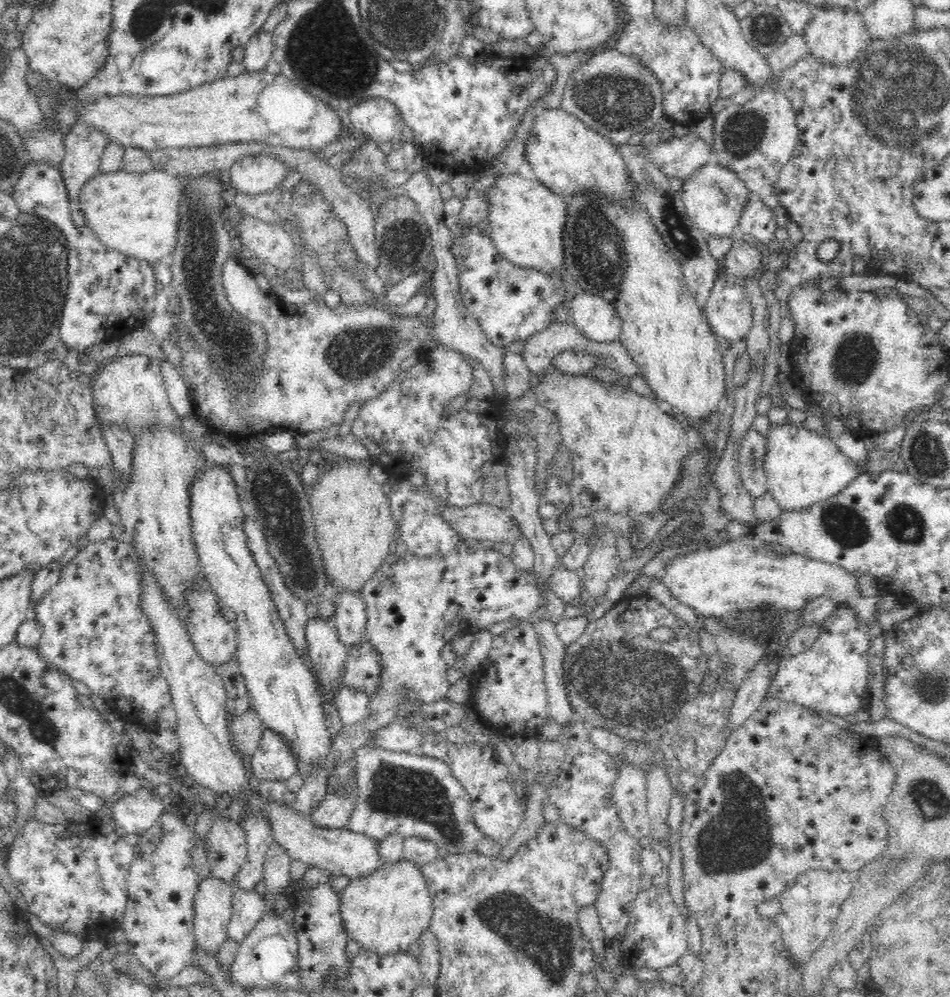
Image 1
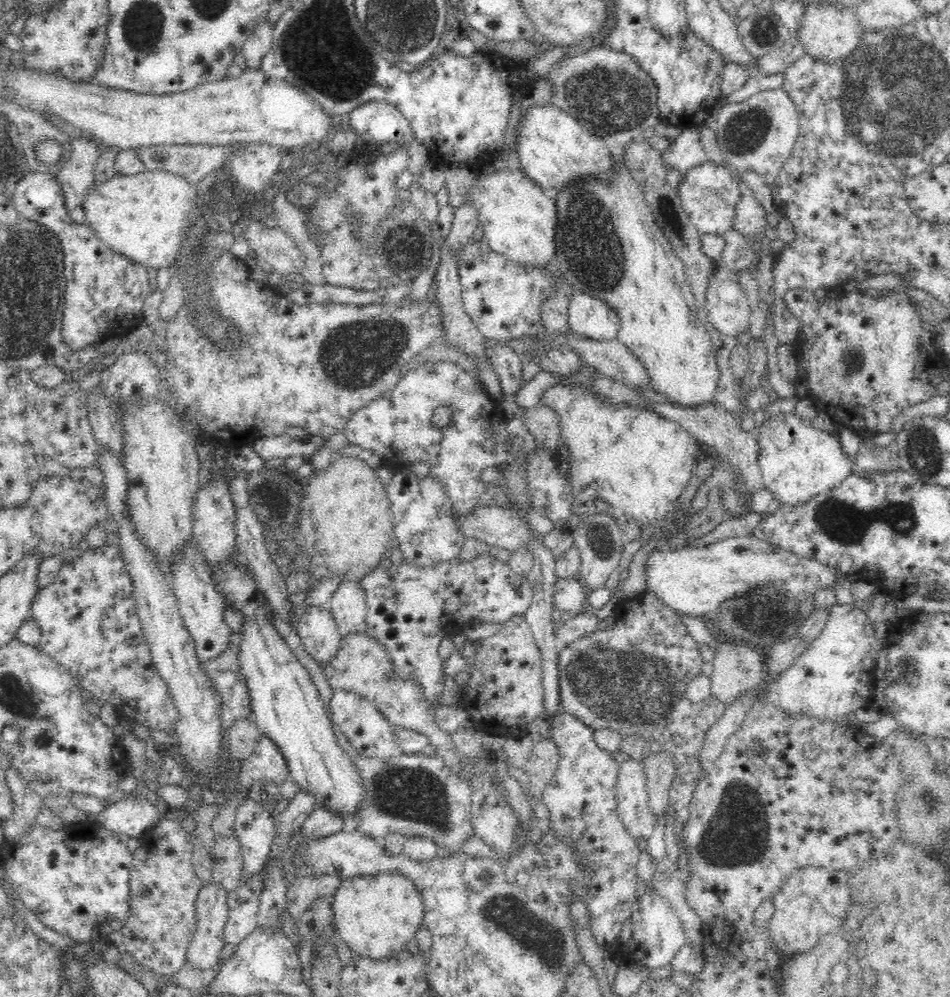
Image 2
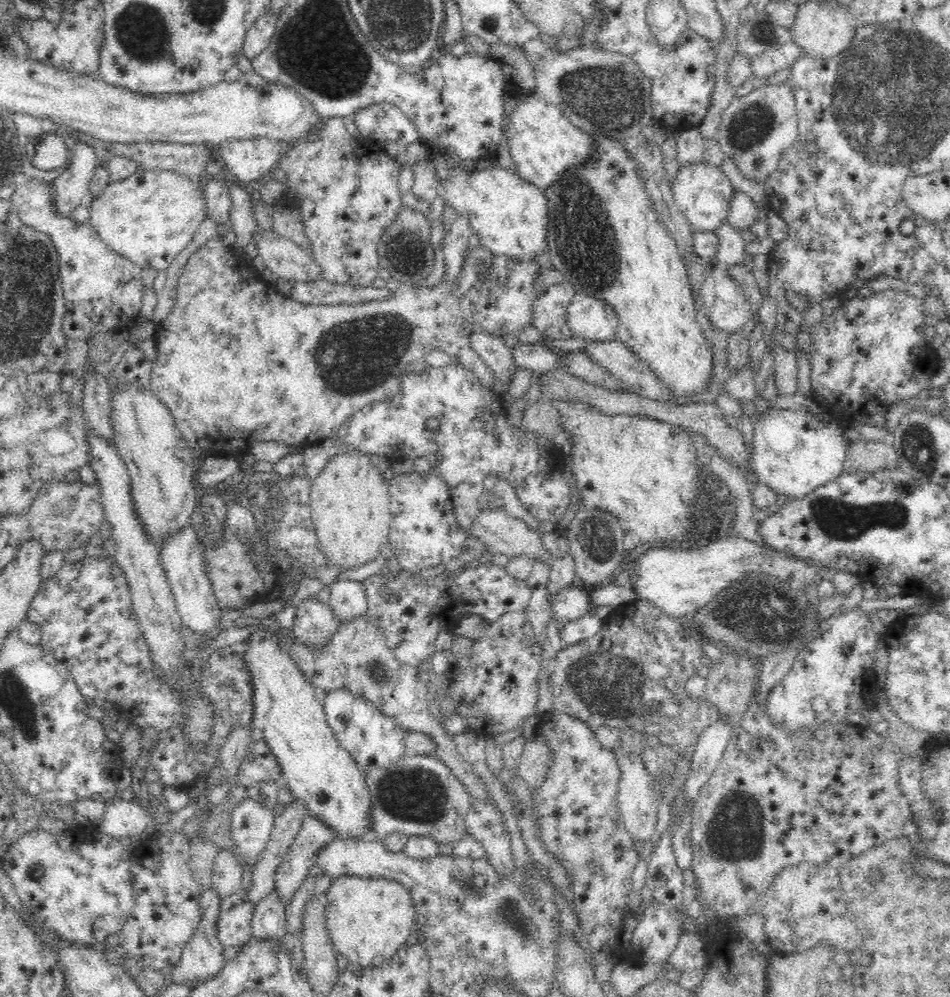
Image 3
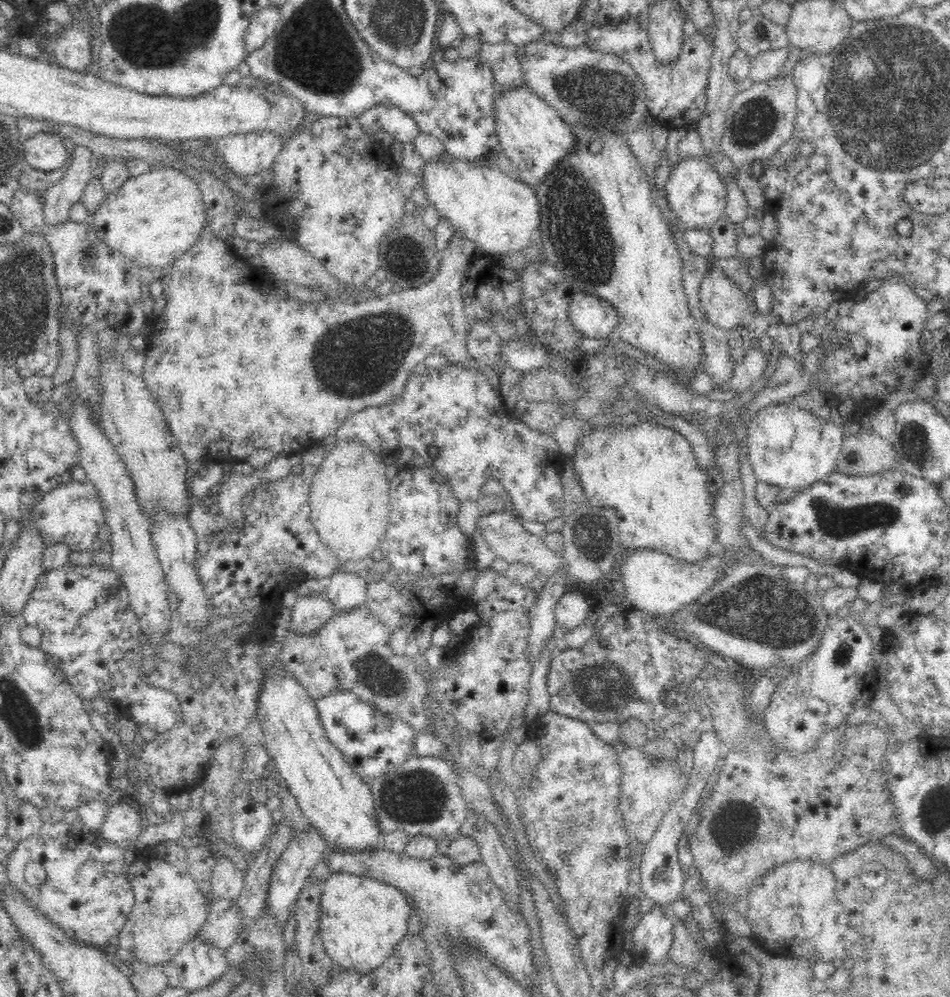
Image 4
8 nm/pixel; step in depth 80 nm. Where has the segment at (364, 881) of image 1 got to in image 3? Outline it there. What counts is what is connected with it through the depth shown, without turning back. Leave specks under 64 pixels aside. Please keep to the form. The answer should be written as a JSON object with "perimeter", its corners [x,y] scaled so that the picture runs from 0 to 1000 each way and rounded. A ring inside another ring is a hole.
{"perimeter":[[[360,878],[348,881],[348,886],[339,899],[342,905],[343,932],[352,948],[352,956],[360,957],[366,967],[377,970],[396,970],[427,947],[432,933],[438,927],[438,907],[431,893],[423,887],[406,881],[387,881]]]}

